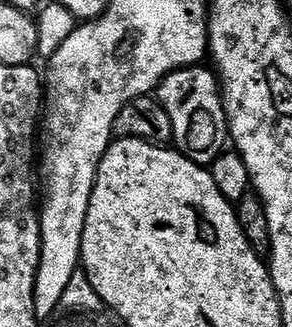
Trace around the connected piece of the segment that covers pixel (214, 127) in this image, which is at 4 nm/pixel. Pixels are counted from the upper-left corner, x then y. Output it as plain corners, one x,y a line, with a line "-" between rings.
210,68
176,69
158,82
157,100
165,107
171,120
173,145
195,165
210,167
225,152
229,141
227,113
223,109
221,82

